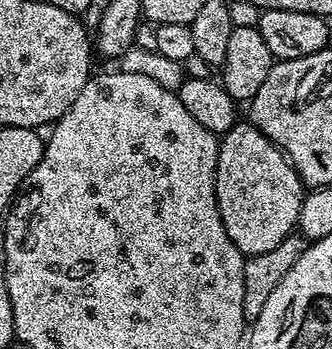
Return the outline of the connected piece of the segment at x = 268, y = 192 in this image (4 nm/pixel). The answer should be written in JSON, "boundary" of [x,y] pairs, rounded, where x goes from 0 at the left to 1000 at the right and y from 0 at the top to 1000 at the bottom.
{"boundary":[[[723,347],[687,384],[660,395],[648,559],[678,665],[690,665],[690,688],[714,699],[732,731],[813,722],[834,711],[834,699],[846,699],[846,688],[892,668],[916,553],[916,527],[901,513],[901,496],[877,479],[873,458],[771,361],[759,361],[753,347]]]}

